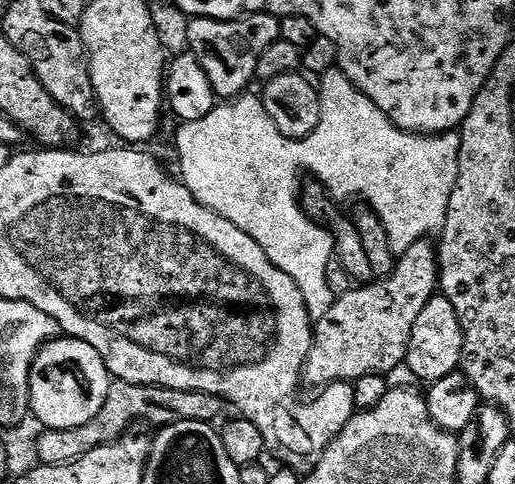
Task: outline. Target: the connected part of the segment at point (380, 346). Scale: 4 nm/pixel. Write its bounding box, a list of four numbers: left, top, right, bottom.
[302,241,440,389]

